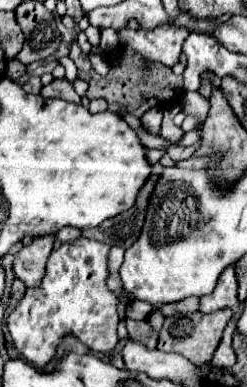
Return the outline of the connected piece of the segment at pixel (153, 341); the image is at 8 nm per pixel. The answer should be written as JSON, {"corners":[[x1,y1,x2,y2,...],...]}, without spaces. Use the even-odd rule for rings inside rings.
{"corners":[[127,320,127,330,135,342,147,348,157,348,157,334,151,330,147,320]]}

